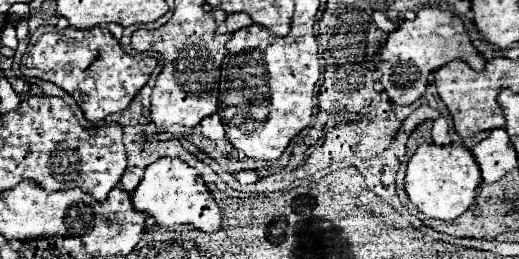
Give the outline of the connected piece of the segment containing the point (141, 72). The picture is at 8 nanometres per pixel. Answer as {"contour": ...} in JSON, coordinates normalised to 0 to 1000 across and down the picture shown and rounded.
{"contour":[[[131,104],[119,127],[135,135],[135,143],[170,143],[173,166],[185,174],[185,189],[193,197],[193,220],[158,290],[119,290],[119,282],[104,282],[104,274],[73,274],[73,266],[42,266],[42,282],[50,297],[73,297],[73,305],[85,305],[85,313],[96,313],[96,320],[119,336],[131,367],[139,367],[146,382],[150,413],[158,421],[162,452],[173,475],[185,475],[212,436],[227,436],[227,429],[243,421],[247,398],[258,382],[258,367],[281,328],[285,297],[293,290],[297,259],[304,251],[304,236],[297,220],[262,228],[262,220],[247,212],[235,189],[235,174],[220,151],[220,135],[200,104],[181,104],[181,112],[166,112],[166,120]]]}

